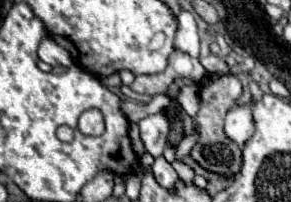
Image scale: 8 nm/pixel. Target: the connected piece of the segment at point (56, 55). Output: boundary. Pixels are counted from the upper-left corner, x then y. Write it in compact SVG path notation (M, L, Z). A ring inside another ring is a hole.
M49 35L39 45L39 59L53 67L71 67L73 65L69 51L65 51L61 45L57 45Z

